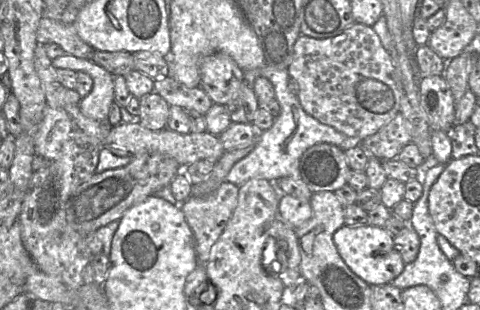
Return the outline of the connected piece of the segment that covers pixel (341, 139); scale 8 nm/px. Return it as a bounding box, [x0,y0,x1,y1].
[226,66,362,187]

